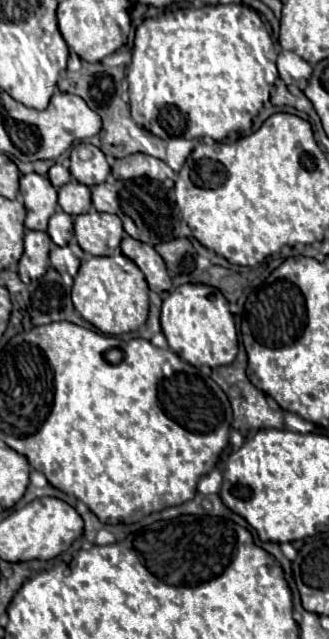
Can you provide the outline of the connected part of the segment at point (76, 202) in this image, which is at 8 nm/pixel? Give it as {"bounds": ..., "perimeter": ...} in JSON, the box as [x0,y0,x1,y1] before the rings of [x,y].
{"bounds":[59,180,91,216],"perimeter":[[[71,180],[67,182],[65,186],[61,186],[59,190],[59,206],[71,214],[71,216],[77,216],[77,214],[85,214],[89,208],[91,208],[91,194],[89,194],[89,188],[77,180]]]}

